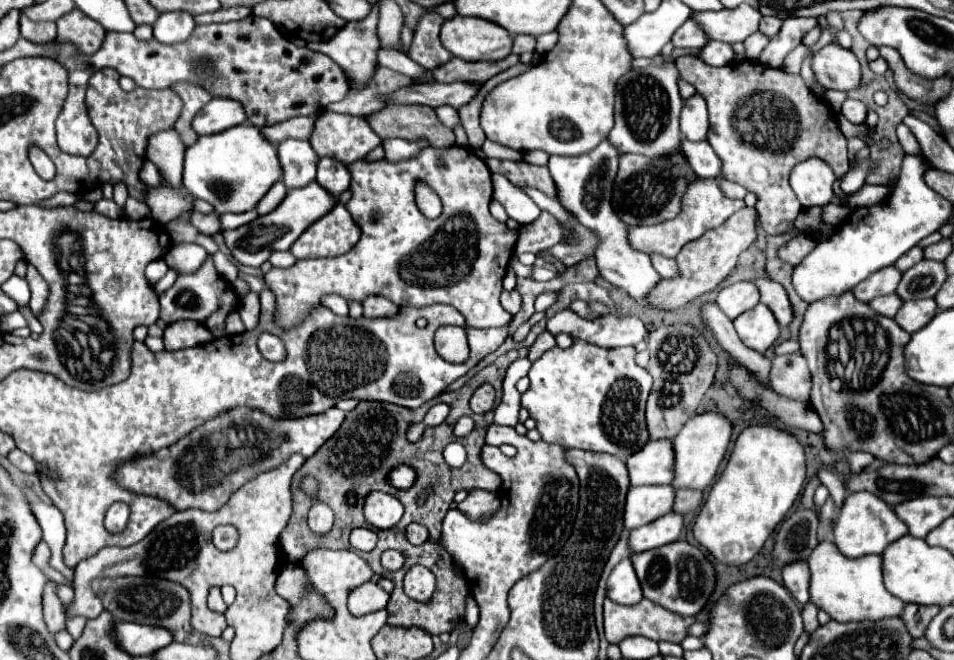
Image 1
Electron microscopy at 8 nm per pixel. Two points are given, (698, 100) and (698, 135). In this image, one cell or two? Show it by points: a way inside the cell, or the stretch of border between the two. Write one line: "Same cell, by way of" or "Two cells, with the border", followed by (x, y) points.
Same cell, by way of (692, 118)

